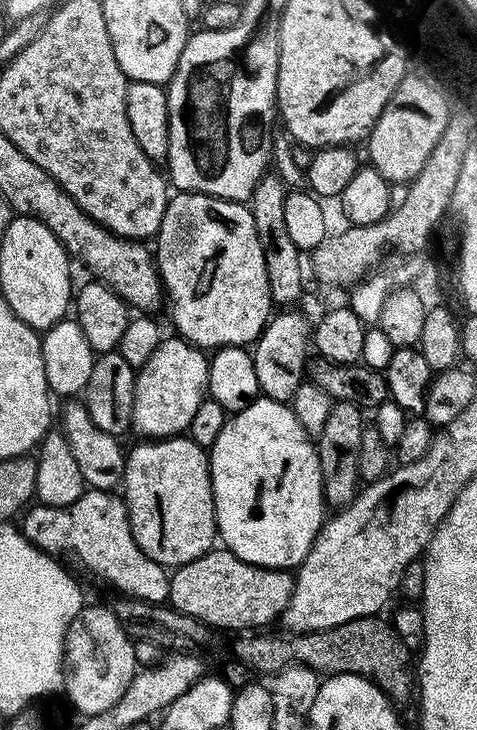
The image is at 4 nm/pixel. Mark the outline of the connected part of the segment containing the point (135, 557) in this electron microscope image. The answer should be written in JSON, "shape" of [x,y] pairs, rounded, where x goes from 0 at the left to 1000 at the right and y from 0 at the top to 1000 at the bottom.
{"shape":[[[184,668],[138,693],[103,696],[99,690],[78,689],[73,695],[61,695],[48,703],[46,727],[78,751],[103,759],[151,755],[205,793],[220,795],[231,804],[245,805],[252,814],[279,822],[340,827],[358,818],[354,785],[342,773],[317,767],[289,748],[268,714],[268,692],[260,689],[258,678]]]}

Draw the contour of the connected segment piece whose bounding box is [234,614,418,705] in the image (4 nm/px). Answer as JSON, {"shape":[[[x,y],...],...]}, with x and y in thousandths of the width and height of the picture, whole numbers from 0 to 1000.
{"shape":[[[790,841],[751,847],[742,852],[725,852],[717,858],[686,860],[673,866],[631,866],[627,868],[593,868],[595,871],[545,871],[553,868],[528,868],[497,879],[493,903],[505,904],[509,910],[522,910],[530,922],[562,921],[577,923],[593,918],[600,907],[639,910],[662,922],[677,923],[681,927],[711,926],[717,921],[738,921],[744,926],[765,926],[767,930],[790,937],[816,959],[832,966],[847,964],[855,958],[866,958],[868,949],[876,942],[876,926],[868,919],[868,899],[851,879],[834,870],[828,860],[811,848],[803,849],[803,842]]]}

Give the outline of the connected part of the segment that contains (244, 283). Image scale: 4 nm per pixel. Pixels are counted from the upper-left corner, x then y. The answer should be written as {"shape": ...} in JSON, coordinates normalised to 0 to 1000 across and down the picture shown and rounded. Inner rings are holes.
{"shape":[[[371,262],[354,273],[348,293],[340,299],[335,316],[323,325],[323,352],[327,370],[348,401],[350,415],[361,415],[361,444],[371,449],[375,464],[409,471],[421,479],[451,479],[457,477],[499,477],[535,473],[537,467],[553,459],[566,444],[566,434],[574,427],[570,404],[566,403],[566,381],[558,381],[558,353],[549,348],[549,332],[541,326],[541,315],[532,310],[526,284],[499,274],[468,274],[447,268],[428,268],[419,263]]]}

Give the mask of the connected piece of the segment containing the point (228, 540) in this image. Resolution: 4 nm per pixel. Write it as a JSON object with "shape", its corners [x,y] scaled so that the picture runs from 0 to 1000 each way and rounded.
{"shape":[[[539,545],[507,563],[484,566],[440,615],[440,634],[453,726],[468,749],[507,770],[551,778],[612,781],[631,773],[683,711],[683,686],[660,607],[637,593],[610,558],[593,548]]]}

